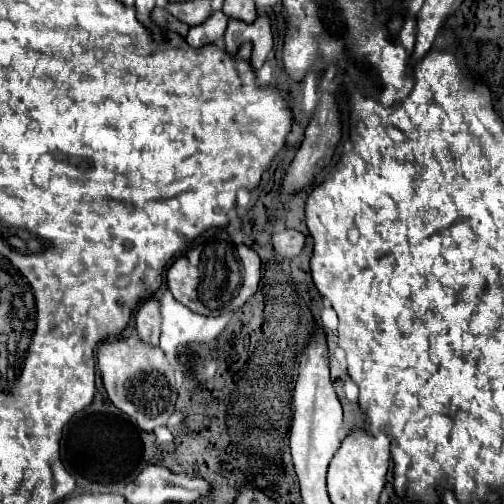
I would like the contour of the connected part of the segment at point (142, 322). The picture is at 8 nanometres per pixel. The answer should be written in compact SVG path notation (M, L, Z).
M148 298L136 310L136 332L142 342L150 346L158 344L160 336L160 302L156 298Z

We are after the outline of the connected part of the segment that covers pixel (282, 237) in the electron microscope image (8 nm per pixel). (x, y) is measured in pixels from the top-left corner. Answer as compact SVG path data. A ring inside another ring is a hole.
M298 230L274 232L272 234L272 246L274 246L274 252L278 256L284 256L284 258L298 256L304 248L304 234L300 234Z

